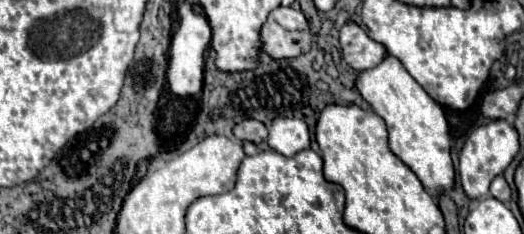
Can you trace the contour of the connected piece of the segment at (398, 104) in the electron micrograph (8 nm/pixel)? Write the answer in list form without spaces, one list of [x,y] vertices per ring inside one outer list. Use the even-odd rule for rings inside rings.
[[[385,54],[375,68],[359,72],[355,88],[373,112],[385,120],[391,152],[417,174],[423,186],[433,196],[453,188],[455,170],[449,154],[449,126],[443,108],[409,76],[405,66],[395,56]]]

